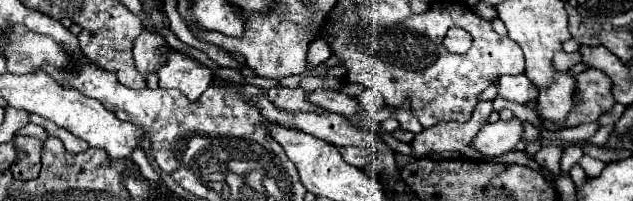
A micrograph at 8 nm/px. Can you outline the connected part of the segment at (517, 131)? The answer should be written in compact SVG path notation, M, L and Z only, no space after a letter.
M515 117L511 121L497 121L485 125L473 139L473 147L485 155L505 155L523 139L523 123Z

